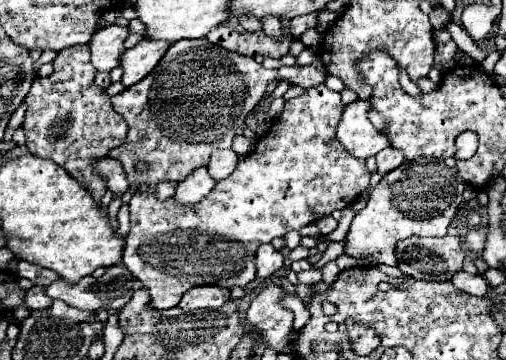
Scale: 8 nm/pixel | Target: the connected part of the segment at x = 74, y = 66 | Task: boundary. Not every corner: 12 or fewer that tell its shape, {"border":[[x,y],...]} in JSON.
{"border":[[70,46],[26,96],[26,148],[106,194],[92,158],[128,124]]}

